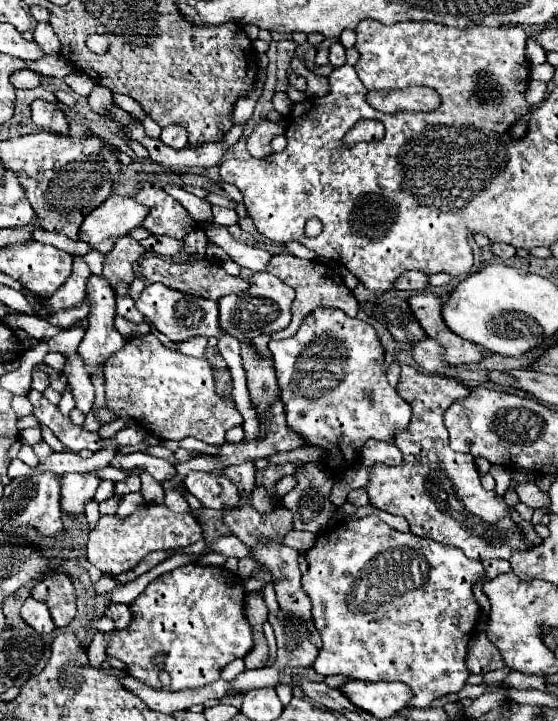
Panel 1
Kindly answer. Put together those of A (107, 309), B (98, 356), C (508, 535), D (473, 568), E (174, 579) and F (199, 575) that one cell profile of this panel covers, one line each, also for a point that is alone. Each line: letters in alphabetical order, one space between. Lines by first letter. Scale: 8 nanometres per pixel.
A B
C
D
E F

